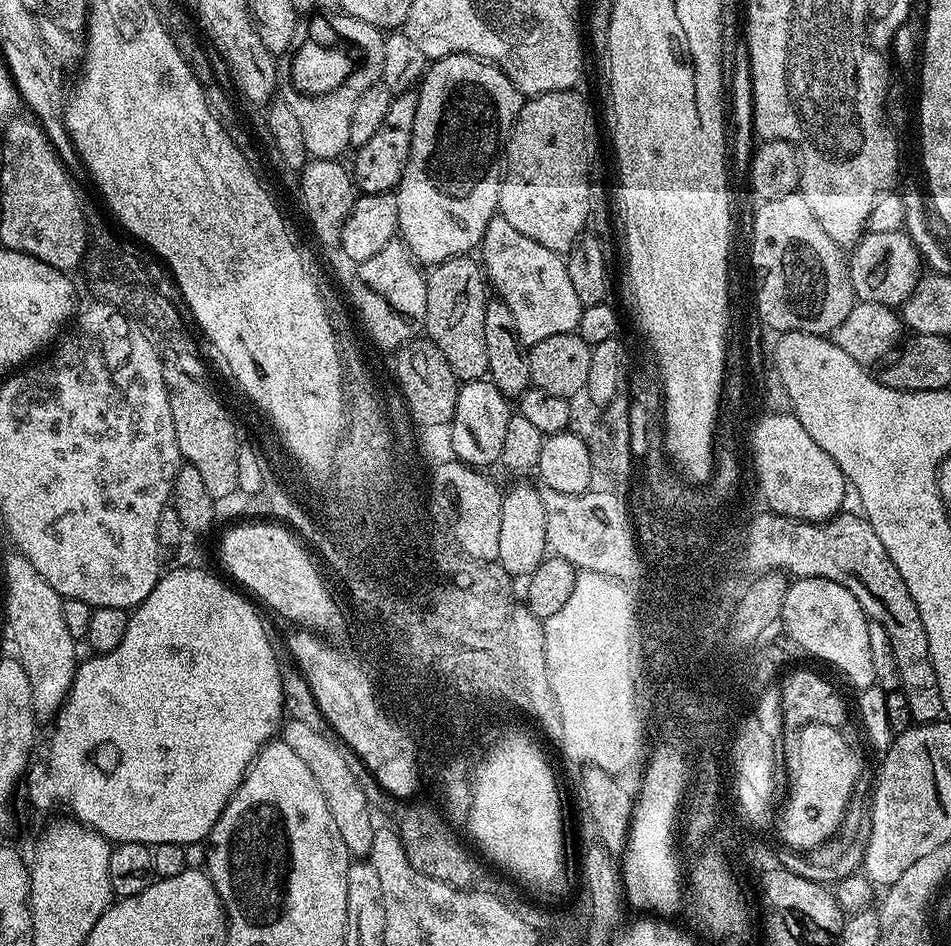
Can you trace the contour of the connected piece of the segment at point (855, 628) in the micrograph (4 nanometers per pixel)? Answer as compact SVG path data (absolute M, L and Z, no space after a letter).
M826 578L793 579L788 585L788 593L781 610L783 631L791 630L794 639L817 652L817 661L825 665L840 664L852 676L857 690L869 688L877 683L874 662L870 662L870 634L868 617L865 616L858 598L833 580Z

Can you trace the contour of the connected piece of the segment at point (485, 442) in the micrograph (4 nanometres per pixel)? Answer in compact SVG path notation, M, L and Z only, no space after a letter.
M491 378L466 380L460 384L460 406L457 408L456 449L461 454L462 463L473 468L487 469L487 464L496 464L502 454L502 446L506 439L506 426L510 426L510 418L514 408L509 397L498 390Z

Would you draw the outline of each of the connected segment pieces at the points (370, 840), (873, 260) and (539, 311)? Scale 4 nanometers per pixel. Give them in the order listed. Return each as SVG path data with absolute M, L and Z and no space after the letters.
M289 719L283 725L282 738L286 746L290 746L290 750L294 750L298 758L302 758L302 762L306 762L310 774L314 774L314 782L318 782L318 790L322 790L322 798L326 798L326 806L330 806L330 814L338 826L338 834L342 834L342 842L346 842L349 853L356 858L367 857L370 846L374 846L377 825L372 824L368 796L364 793L355 770L352 769L353 761L339 752L336 740L326 738L326 734L306 726L306 722Z
M903 230L890 234L865 231L864 235L851 245L847 261L850 282L857 301L878 302L887 308L904 305L910 294L914 294L922 275L921 254Z
M497 214L486 226L478 256L487 283L514 313L514 322L525 346L542 342L542 338L550 338L554 334L577 331L585 305L578 302L578 293L570 282L568 261L561 253L546 250L546 246L534 242L534 238L518 234L504 216Z

